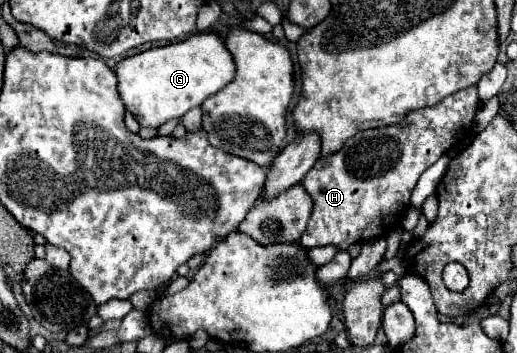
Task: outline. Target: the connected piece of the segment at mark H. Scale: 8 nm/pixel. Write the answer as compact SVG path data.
M469 86L461 92L443 98L435 106L409 112L405 120L395 126L359 132L353 138L349 138L339 152L317 160L315 166L309 170L309 174L301 180L301 186L313 200L313 212L299 244L303 248L331 244L337 246L339 250L347 250L355 242L367 242L377 236L389 236L393 230L397 230L399 222L403 220L401 216L407 212L407 204L419 176L461 140L463 130L471 128L477 108L479 108L477 88Z

